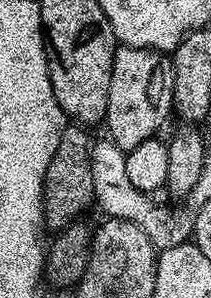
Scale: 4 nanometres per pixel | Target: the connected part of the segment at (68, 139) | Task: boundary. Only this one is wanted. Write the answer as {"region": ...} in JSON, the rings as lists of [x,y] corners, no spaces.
{"region":[[[79,125],[64,126],[61,141],[57,141],[57,153],[49,161],[43,186],[43,217],[48,228],[62,229],[76,222],[79,215],[96,198],[95,182],[91,172],[92,136],[86,135]]]}

